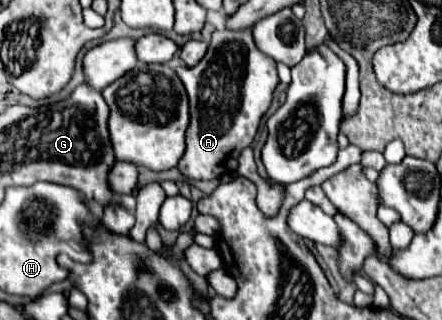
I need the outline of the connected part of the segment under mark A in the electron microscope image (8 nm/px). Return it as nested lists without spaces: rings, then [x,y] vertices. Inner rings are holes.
[[[250,28],[236,32],[216,30],[212,34],[208,52],[198,62],[198,66],[192,68],[180,66],[176,68],[176,74],[182,80],[190,100],[190,126],[186,130],[186,152],[178,162],[180,172],[192,180],[210,180],[210,178],[220,178],[226,172],[234,172],[238,166],[238,152],[252,144],[258,132],[260,118],[264,116],[264,112],[272,102],[272,92],[278,84],[274,60],[256,48]]]

